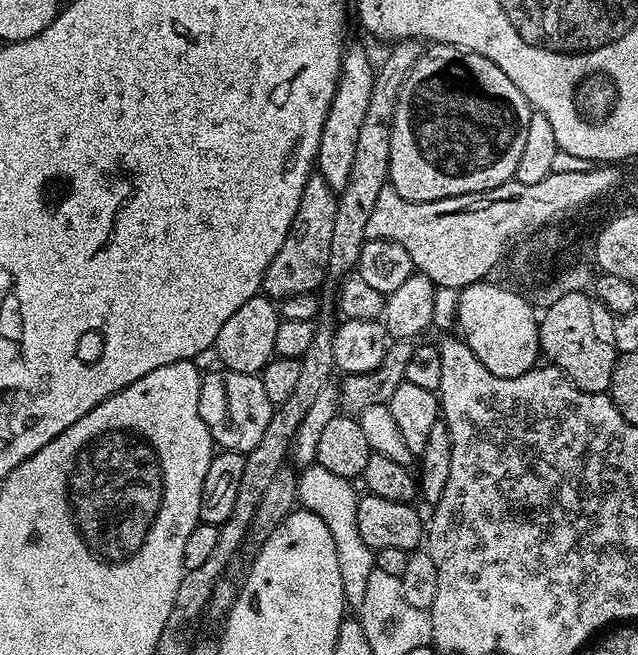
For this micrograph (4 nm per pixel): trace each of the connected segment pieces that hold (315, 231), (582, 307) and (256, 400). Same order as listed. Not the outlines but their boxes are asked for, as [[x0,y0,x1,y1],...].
[[263,174,337,302],[539,291,618,393],[198,367,273,454]]

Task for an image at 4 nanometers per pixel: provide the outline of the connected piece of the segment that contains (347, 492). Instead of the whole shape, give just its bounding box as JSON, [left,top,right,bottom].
[298,464,376,606]

